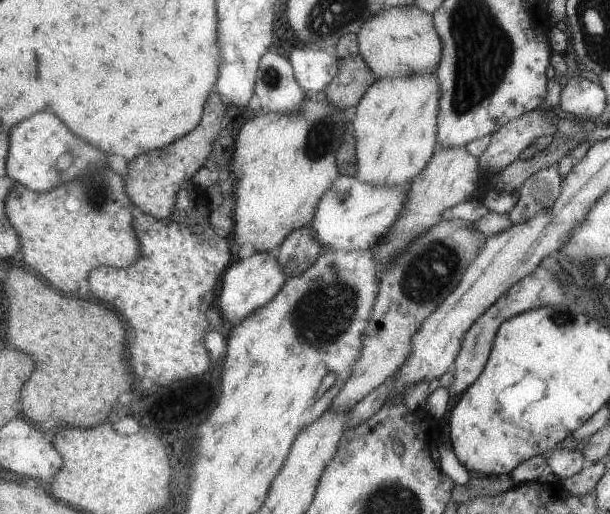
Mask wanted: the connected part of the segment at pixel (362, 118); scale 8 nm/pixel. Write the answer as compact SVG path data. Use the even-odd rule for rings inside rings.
M437 72L375 81L357 106L352 130L356 137L358 171L355 177L375 186L411 184L428 165L438 148L438 118L442 102L442 86Z

